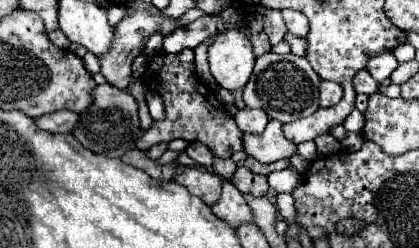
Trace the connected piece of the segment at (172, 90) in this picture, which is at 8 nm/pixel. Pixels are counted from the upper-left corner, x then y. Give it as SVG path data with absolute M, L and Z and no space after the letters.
M185 49L177 55L167 53L153 53L147 59L147 71L143 75L143 83L161 95L165 103L165 119L159 123L153 123L153 127L137 141L137 149L145 151L157 143L169 143L173 139L185 139L185 141L199 141L213 149L217 157L231 157L233 151L243 149L243 133L235 125L235 119L225 111L223 103L215 97L211 89L207 89L197 77L195 77L195 63L193 63L193 51Z

